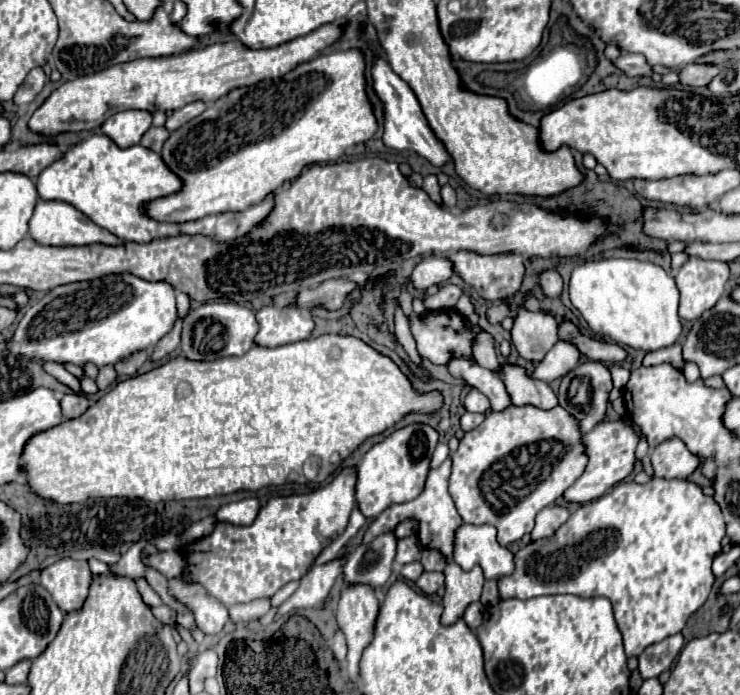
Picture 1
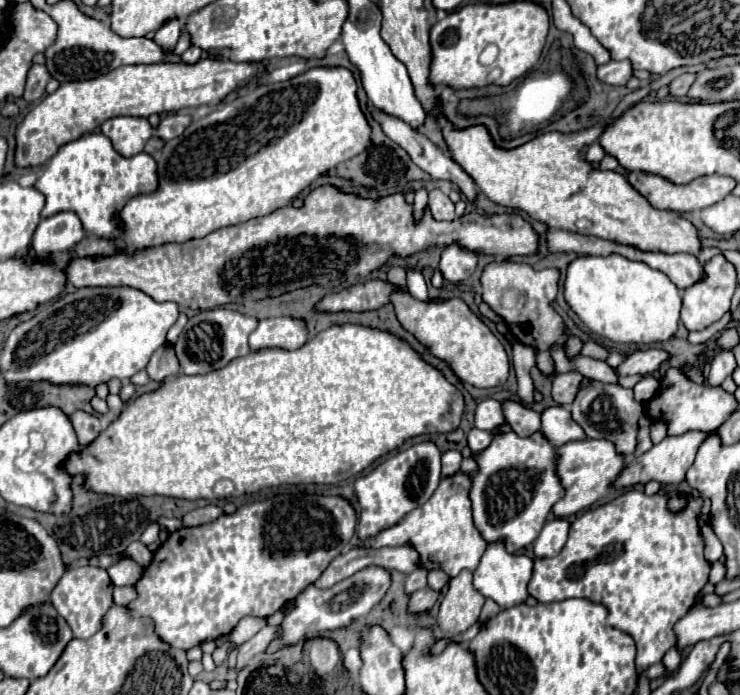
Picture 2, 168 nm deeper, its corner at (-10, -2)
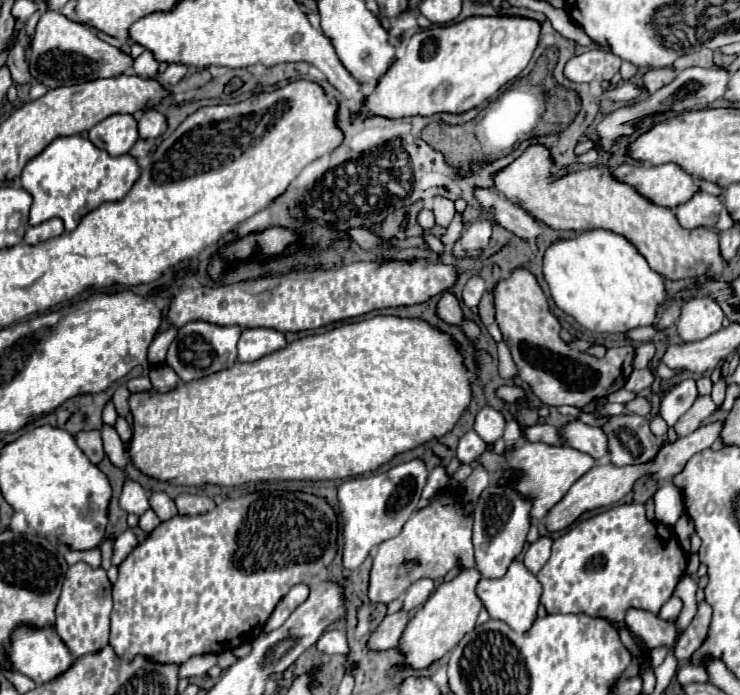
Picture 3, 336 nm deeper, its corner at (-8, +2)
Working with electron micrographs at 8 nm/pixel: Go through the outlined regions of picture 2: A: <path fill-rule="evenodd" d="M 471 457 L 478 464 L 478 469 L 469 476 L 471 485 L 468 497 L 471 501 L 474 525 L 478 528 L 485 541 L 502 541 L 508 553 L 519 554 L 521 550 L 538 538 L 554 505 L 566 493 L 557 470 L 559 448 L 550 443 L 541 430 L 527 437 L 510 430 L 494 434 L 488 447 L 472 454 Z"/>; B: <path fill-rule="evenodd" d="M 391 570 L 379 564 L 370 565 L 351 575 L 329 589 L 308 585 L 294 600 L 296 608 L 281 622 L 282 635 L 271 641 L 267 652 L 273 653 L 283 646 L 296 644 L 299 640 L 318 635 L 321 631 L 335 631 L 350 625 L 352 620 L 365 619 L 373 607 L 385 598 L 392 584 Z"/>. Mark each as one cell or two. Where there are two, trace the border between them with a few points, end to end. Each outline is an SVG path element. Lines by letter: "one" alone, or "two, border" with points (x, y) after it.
A: one
B: one

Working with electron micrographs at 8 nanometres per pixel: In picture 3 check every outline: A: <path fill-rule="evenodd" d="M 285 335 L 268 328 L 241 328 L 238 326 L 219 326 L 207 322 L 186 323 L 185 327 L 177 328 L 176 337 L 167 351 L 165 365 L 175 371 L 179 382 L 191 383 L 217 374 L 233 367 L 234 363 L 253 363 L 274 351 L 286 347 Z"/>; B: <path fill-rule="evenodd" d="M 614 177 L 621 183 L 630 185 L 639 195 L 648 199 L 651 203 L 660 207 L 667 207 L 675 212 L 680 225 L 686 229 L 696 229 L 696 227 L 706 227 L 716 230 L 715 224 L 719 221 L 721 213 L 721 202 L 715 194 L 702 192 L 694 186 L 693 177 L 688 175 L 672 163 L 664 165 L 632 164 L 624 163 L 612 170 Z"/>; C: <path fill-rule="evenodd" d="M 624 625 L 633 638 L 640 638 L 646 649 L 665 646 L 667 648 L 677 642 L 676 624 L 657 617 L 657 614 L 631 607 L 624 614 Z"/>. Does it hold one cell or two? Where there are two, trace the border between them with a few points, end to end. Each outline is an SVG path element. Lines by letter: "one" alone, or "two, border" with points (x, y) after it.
A: two, border (243, 328), (236, 344), (237, 360)
B: two, border (699, 190), (680, 203), (674, 210)
C: one

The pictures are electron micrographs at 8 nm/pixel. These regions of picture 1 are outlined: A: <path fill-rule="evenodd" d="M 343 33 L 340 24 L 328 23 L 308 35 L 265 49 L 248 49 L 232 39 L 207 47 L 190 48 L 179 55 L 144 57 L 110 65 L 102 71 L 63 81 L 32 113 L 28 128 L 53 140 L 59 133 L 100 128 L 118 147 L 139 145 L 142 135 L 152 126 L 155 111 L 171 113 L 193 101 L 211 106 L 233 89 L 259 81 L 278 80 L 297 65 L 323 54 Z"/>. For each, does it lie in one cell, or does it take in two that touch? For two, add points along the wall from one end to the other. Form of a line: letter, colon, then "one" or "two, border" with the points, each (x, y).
A: two, border (152, 113), (148, 110), (137, 108), (119, 110), (114, 112), (99, 127)

